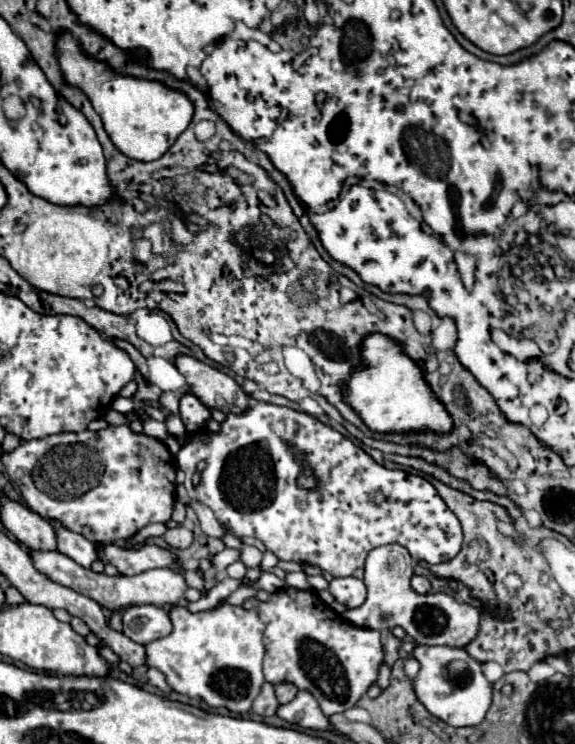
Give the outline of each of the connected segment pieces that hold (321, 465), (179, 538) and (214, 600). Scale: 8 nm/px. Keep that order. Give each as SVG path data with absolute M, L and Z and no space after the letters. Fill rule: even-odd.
M252 400L242 416L226 416L220 434L206 430L190 434L188 442L180 448L176 462L186 474L184 486L190 498L206 504L236 538L254 536L262 540L278 560L314 564L332 576L352 576L356 568L362 568L368 552L376 546L392 542L402 544L412 558L428 564L448 562L462 548L462 528L458 518L448 510L426 478L376 464L362 448L354 446L340 432L306 412ZM304 464L310 464L318 482L312 490L296 486L296 478ZM196 470L200 470L200 484L194 486L192 476Z
M178 526L178 528L172 528L172 530L166 530L164 534L164 540L170 544L170 548L174 550L182 550L182 548L188 548L192 544L192 530L188 530L186 526Z
M232 578L220 580L206 596L202 596L202 598L198 600L198 606L200 606L202 610L208 610L208 608L218 606L222 600L226 600L226 598L228 598L240 584L244 584L244 582L248 582L248 580L232 580Z

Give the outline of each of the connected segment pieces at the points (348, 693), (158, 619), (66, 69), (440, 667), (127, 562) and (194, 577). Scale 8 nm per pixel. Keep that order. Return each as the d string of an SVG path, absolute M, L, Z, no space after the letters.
M284 588L270 594L268 602L250 598L244 604L246 608L254 604L258 616L266 624L264 678L272 686L290 682L298 690L308 690L318 700L322 712L334 716L356 706L366 690L376 684L378 670L384 664L380 632L346 624L314 590Z
M128 606L122 614L122 634L130 640L146 646L158 638L164 638L170 630L170 618L160 606Z
M68 32L60 34L58 48L60 68L66 82L82 88L88 94L94 110L104 122L104 130L108 132L110 140L128 158L142 162L158 160L188 128L194 106L190 104L190 100L186 100L186 96L182 96L182 92L170 90L158 82L118 76L110 72L102 62L96 62L82 54L78 42Z
M416 646L412 654L420 662L414 688L426 710L450 726L478 726L492 702L492 684L486 680L482 664L462 648Z
M114 544L98 546L98 558L102 562L110 562L118 568L120 574L140 574L150 568L174 568L182 574L182 568L176 566L176 556L170 550L162 550L158 546L142 546L138 550L122 550Z
M184 570L184 580L186 580L186 584L188 584L190 588L196 588L196 590L200 590L202 594L206 594L206 592L204 592L204 580L202 580L202 576L200 576L198 572L194 572L194 570Z

